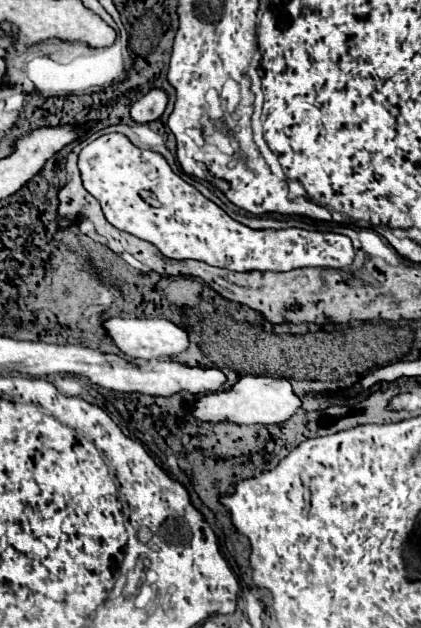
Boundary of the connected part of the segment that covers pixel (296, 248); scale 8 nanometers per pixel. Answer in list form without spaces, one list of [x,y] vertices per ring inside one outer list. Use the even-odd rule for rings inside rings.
[[[104,134],[82,148],[78,156],[78,170],[82,176],[82,184],[86,192],[90,192],[104,212],[104,218],[140,240],[154,244],[166,258],[172,260],[200,260],[216,268],[226,268],[234,272],[290,272],[296,268],[348,268],[354,260],[354,248],[350,238],[332,232],[308,232],[300,228],[286,228],[286,230],[254,230],[248,228],[234,218],[230,218],[220,206],[212,200],[202,196],[194,186],[184,182],[178,174],[172,172],[166,158],[154,150],[140,150],[134,146],[124,134]],[[140,190],[150,190],[160,202],[160,208],[150,206],[142,196]]]

